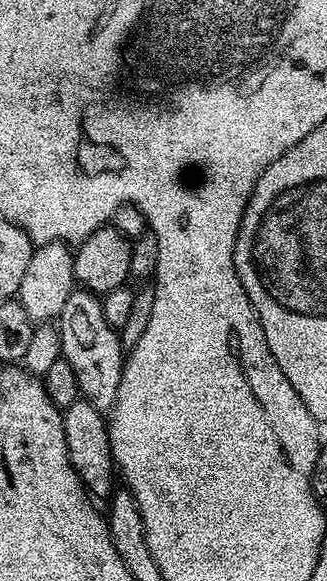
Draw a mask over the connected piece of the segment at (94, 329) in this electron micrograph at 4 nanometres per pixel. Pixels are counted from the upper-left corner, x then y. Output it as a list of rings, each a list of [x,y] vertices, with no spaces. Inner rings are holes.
[[[72,290],[69,298],[65,298],[65,306],[61,306],[57,327],[61,359],[69,362],[69,370],[73,370],[73,378],[77,378],[80,397],[99,412],[110,413],[117,398],[117,386],[121,384],[125,349],[120,333],[105,322],[102,299],[93,292]]]

